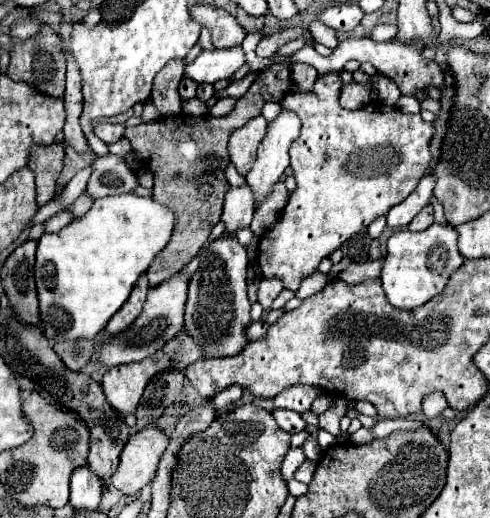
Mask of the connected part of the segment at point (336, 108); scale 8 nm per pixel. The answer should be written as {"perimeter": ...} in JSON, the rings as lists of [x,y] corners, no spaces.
{"perimeter":[[[324,74],[316,80],[312,92],[290,92],[284,98],[284,106],[294,110],[302,120],[300,136],[290,146],[296,190],[290,194],[276,224],[262,234],[258,268],[262,278],[280,278],[288,290],[298,290],[300,282],[316,272],[322,258],[340,248],[352,234],[364,230],[376,216],[386,214],[394,204],[402,202],[426,174],[432,158],[428,142],[434,134],[434,126],[424,122],[420,114],[404,114],[382,102],[370,102],[360,110],[344,110],[338,98],[332,96],[332,86],[326,86],[332,82],[340,82],[340,76]]]}

